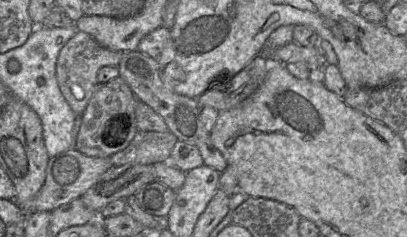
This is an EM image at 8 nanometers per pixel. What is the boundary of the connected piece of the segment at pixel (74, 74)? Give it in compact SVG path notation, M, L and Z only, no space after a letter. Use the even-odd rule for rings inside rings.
M78 30L59 52L56 79L60 91L77 116L82 115L97 86L97 73L104 66L118 66L122 53L98 44L88 33Z

